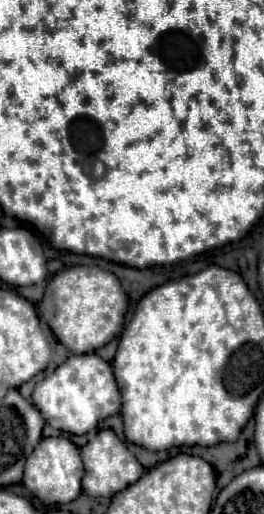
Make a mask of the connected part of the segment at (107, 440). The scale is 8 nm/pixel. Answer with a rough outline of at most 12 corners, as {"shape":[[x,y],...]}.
{"shape":[[112,429],[82,447],[82,491],[112,497],[144,467]]}

